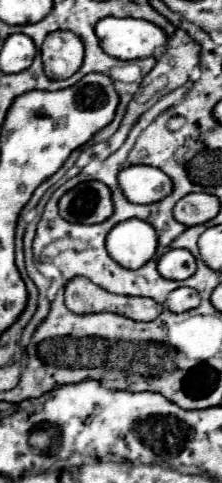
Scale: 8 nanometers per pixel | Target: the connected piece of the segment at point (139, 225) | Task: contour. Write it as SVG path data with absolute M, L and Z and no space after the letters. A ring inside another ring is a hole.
M125 220L107 234L107 252L123 268L141 268L157 252L157 232L145 220Z

